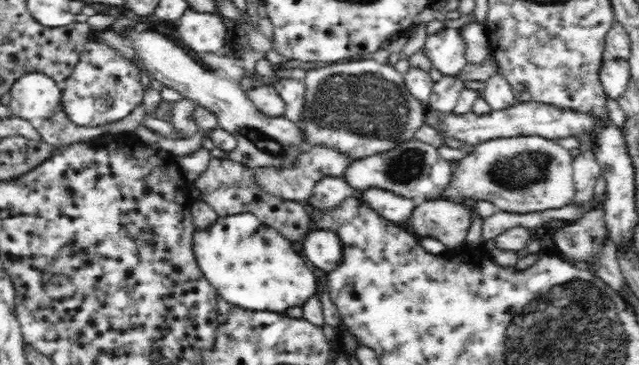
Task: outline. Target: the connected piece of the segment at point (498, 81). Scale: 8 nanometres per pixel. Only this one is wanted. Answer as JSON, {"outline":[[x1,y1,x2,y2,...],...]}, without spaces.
{"outline":[[486,52,482,63,488,63,492,67,492,74,486,78,485,91,483,97,491,104,492,110,500,110,508,104,517,102,512,94,510,83,506,80,504,73,499,68,499,63,494,61,492,52]]}

